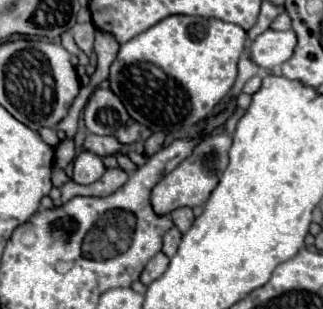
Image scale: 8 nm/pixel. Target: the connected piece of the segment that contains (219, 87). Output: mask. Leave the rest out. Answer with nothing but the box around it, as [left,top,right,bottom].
[110,16,246,134]

